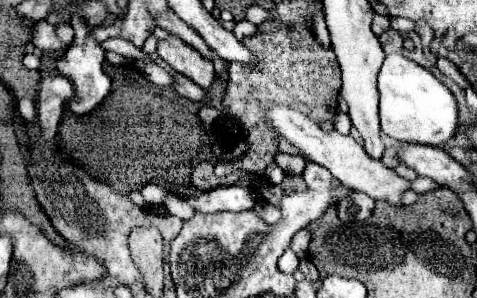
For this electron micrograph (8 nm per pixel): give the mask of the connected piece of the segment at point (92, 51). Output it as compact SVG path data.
M80 16L72 18L72 28L76 32L74 44L67 48L64 56L58 60L58 72L62 76L66 76L72 86L74 86L74 96L70 98L70 110L74 114L88 114L90 110L94 110L110 92L110 78L102 72L102 64L104 64L104 50L100 48L100 44L96 40L90 38L90 26L80 22Z

